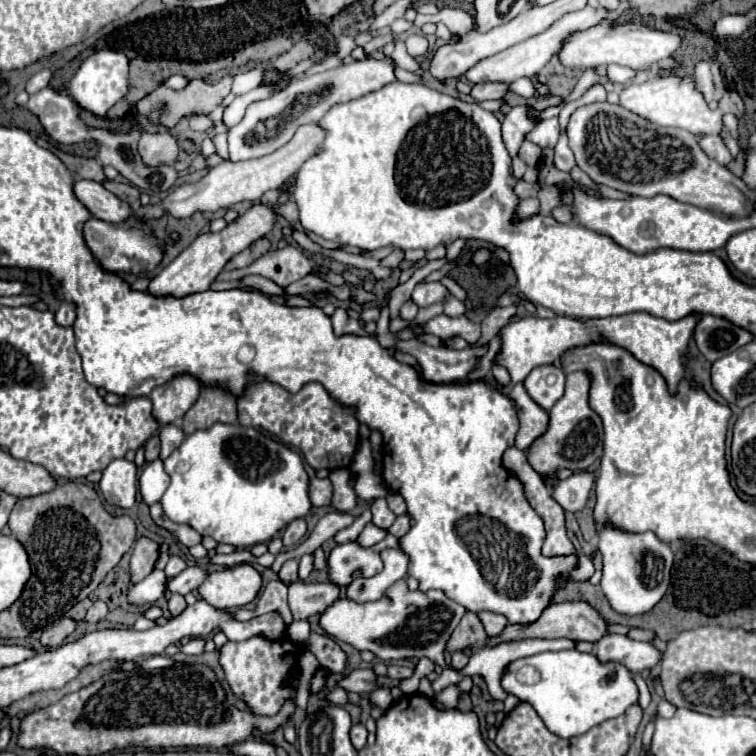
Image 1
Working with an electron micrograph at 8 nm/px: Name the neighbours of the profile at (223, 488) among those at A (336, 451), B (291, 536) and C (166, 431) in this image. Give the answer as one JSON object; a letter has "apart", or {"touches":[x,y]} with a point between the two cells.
{"A":{"touches":[293,448]},"B":{"touches":[291,521]},"C":{"touches":[176,448]}}

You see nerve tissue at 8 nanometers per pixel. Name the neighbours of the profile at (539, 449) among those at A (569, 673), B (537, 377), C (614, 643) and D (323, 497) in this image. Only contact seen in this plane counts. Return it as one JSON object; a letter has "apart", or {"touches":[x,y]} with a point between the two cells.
{"A":"apart","B":{"touches":[562,394]},"C":"apart","D":"apart"}

